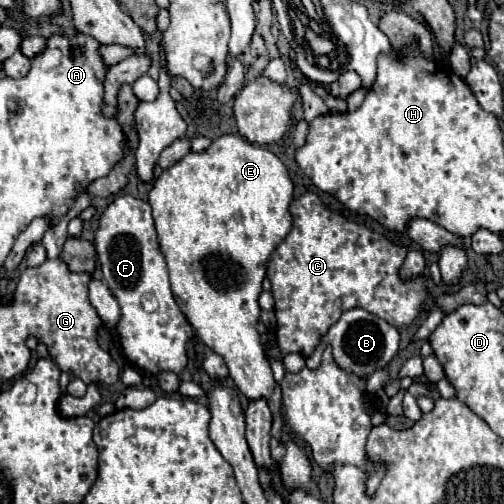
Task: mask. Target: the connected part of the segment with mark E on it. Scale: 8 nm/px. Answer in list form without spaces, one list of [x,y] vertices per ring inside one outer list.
[[[237,134],[217,138],[201,154],[189,152],[183,160],[155,178],[149,192],[149,204],[153,208],[153,220],[167,262],[173,296],[189,324],[195,328],[199,340],[223,356],[229,376],[247,398],[269,398],[275,386],[265,348],[255,328],[261,312],[257,300],[267,262],[273,250],[283,242],[283,236],[291,230],[291,198],[293,184],[285,164],[267,148],[251,144]]]

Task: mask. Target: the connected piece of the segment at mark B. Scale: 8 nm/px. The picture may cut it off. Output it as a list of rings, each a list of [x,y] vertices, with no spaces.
[[[351,308],[351,310],[343,312],[343,316],[327,330],[327,334],[323,334],[323,338],[319,340],[315,352],[307,358],[309,368],[319,366],[321,354],[323,354],[327,344],[333,346],[335,362],[341,368],[345,368],[349,372],[355,372],[357,376],[369,376],[375,370],[385,368],[391,362],[391,358],[397,354],[397,350],[399,350],[399,332],[397,332],[395,326],[381,320],[379,316],[375,316],[375,314],[371,314],[363,308]]]

